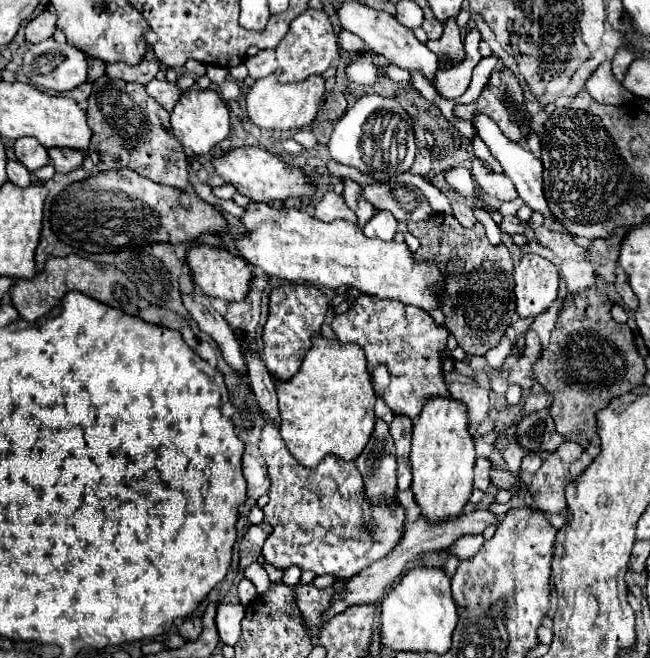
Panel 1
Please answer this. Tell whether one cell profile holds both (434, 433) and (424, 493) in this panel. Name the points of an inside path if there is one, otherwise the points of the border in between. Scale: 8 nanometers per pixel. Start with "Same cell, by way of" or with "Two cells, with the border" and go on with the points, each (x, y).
Same cell, by way of (430, 475)

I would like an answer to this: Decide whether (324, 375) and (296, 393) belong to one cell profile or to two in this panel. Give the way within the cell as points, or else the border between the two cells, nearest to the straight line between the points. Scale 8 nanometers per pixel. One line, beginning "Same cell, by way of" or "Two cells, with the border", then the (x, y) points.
Same cell, by way of (312, 388)

